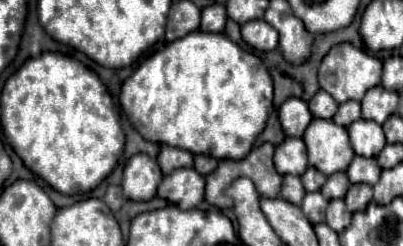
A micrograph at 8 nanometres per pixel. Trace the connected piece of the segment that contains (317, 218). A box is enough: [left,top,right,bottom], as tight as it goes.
[301,191,327,223]

